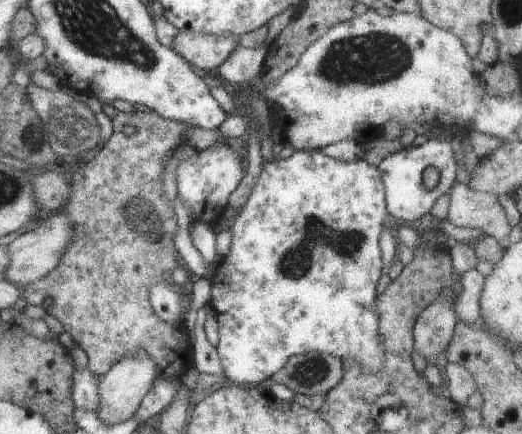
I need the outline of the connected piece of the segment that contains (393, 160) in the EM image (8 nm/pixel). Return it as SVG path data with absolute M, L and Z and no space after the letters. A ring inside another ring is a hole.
M429 138L424 145L413 146L411 144L377 163L376 168L379 170L384 183L385 203L389 218L392 220L401 218L405 221L419 220L420 217L430 212L441 195L449 192L455 182L441 179L433 189L427 189L421 178L426 167L435 165L437 159L443 161L443 149L447 149L445 143L439 143L439 141L433 141L432 138Z

